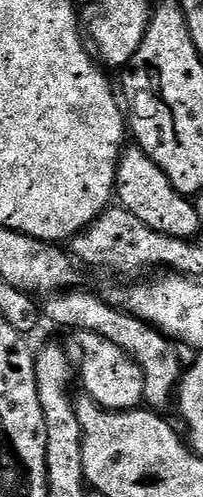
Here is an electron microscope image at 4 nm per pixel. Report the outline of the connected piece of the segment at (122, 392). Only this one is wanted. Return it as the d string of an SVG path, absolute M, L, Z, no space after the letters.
M75 331L68 337L70 338L69 343L67 342L69 357L74 364L81 363L81 383L85 386L84 394L88 398L98 403L100 407L106 407L109 411L136 411L145 403L143 369L139 369L135 360L127 353L123 353L119 345L111 345L107 337L99 337L90 331Z

